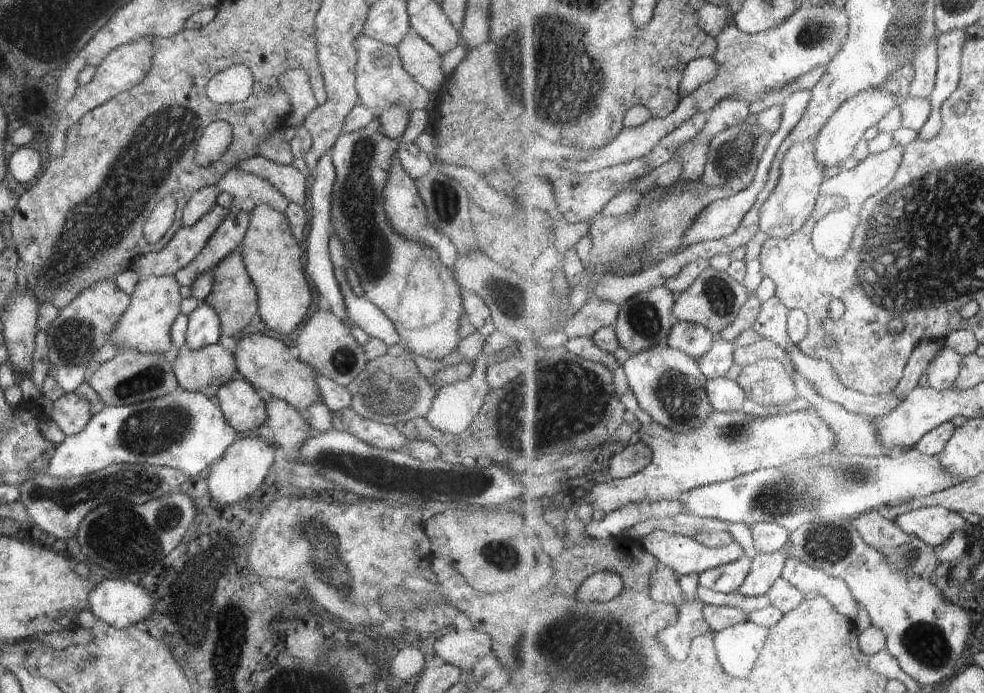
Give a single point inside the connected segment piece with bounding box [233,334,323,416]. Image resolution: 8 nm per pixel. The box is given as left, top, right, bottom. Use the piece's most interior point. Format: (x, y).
(266, 363)

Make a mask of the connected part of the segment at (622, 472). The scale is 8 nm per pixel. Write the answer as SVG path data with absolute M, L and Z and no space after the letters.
M640 440L635 445L628 445L622 453L615 454L609 460L609 472L613 479L627 479L642 472L652 464L654 450L649 444Z

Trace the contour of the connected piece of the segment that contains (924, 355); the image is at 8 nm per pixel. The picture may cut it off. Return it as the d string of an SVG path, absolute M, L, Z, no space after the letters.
M924 340L914 351L902 382L896 386L895 397L902 396L904 400L920 384L922 374L928 373L932 363L946 347L946 340Z

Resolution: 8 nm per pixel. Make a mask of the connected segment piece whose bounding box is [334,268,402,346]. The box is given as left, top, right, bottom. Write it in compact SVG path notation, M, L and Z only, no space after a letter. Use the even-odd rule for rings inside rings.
M334 268L334 276L336 277L338 286L342 290L342 298L346 304L347 322L354 322L356 326L362 328L371 338L379 338L387 346L400 344L402 342L398 332L394 330L394 324L390 322L390 318L382 312L381 308L374 306L370 300L356 296L348 280L346 280L346 272L342 268Z

